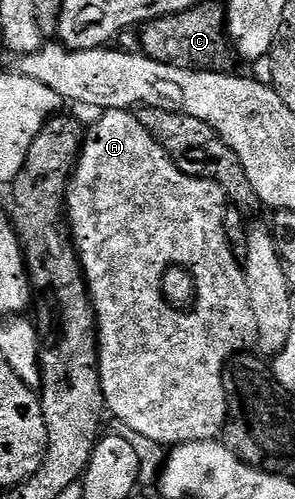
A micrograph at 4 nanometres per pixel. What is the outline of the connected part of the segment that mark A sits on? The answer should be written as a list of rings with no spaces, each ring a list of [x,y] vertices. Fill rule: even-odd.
[[[106,110],[100,116],[102,118],[93,127],[88,127],[85,142],[81,145],[81,154],[77,158],[77,167],[73,169],[73,177],[69,180],[69,193],[65,196],[65,205],[69,233],[73,236],[77,257],[81,259],[81,267],[85,273],[85,282],[89,285],[89,298],[97,313],[97,363],[105,405],[108,413],[114,414],[126,426],[126,431],[134,430],[145,442],[155,440],[161,448],[181,446],[184,442],[214,441],[224,431],[225,419],[229,417],[229,401],[225,395],[225,365],[234,354],[257,346],[257,321],[255,311],[251,308],[251,292],[247,288],[242,263],[238,255],[237,258],[233,255],[233,250],[229,247],[229,234],[225,231],[225,193],[223,188],[219,188],[219,184],[215,184],[209,178],[196,178],[184,174],[173,163],[169,153],[158,144],[156,138],[151,136],[151,132],[143,128],[136,113],[127,110]],[[173,266],[185,266],[185,270],[193,270],[193,278],[197,278],[197,306],[193,306],[189,314],[173,310]],[[153,278],[159,280],[159,306],[143,306],[143,292],[153,292]]]

